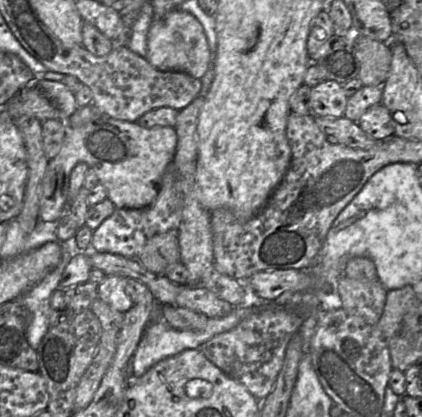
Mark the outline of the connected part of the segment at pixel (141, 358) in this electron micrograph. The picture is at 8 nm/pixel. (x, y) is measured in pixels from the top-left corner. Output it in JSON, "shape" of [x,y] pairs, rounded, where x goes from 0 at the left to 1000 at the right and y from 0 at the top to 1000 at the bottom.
{"shape":[[[559,736],[550,743],[545,753],[536,758],[517,760],[517,763],[493,763],[493,772],[486,787],[479,791],[467,791],[467,794],[417,791],[417,789],[405,787],[386,767],[355,775],[351,784],[346,787],[341,803],[336,806],[332,823],[327,825],[327,832],[315,851],[315,863],[310,866],[310,873],[308,873],[308,890],[303,894],[306,926],[308,926],[308,899],[313,899],[318,906],[332,906],[365,875],[370,875],[374,868],[393,859],[422,851],[424,847],[438,839],[445,839],[445,837],[472,837],[472,832],[481,823],[498,815],[509,803],[540,794],[547,787],[552,787],[552,782],[564,777],[578,763],[578,758],[588,753],[588,748],[590,746],[581,743],[576,736]]]}

